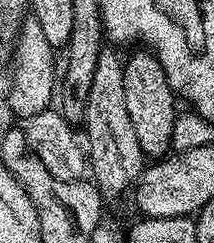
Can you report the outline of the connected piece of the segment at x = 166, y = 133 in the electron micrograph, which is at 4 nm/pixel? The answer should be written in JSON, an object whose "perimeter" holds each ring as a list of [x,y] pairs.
{"perimeter":[[[148,50],[141,51],[133,52],[129,57],[126,55],[121,65],[127,114],[131,117],[135,138],[139,138],[141,153],[146,158],[164,158],[170,155],[173,146],[175,122],[179,115],[178,101],[157,55]]]}

